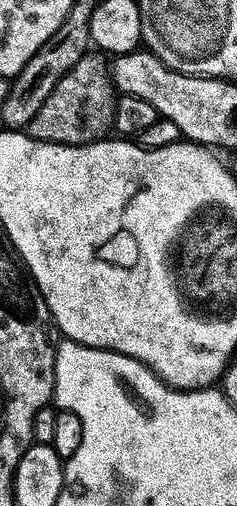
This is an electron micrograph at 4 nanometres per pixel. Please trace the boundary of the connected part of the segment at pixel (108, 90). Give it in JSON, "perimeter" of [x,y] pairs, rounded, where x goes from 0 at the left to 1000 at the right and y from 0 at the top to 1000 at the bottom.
{"perimeter":[[[367,109],[228,174],[177,219],[127,241],[110,261],[152,279],[232,287],[401,287],[477,261],[498,182],[473,162],[460,130],[422,109]]]}

